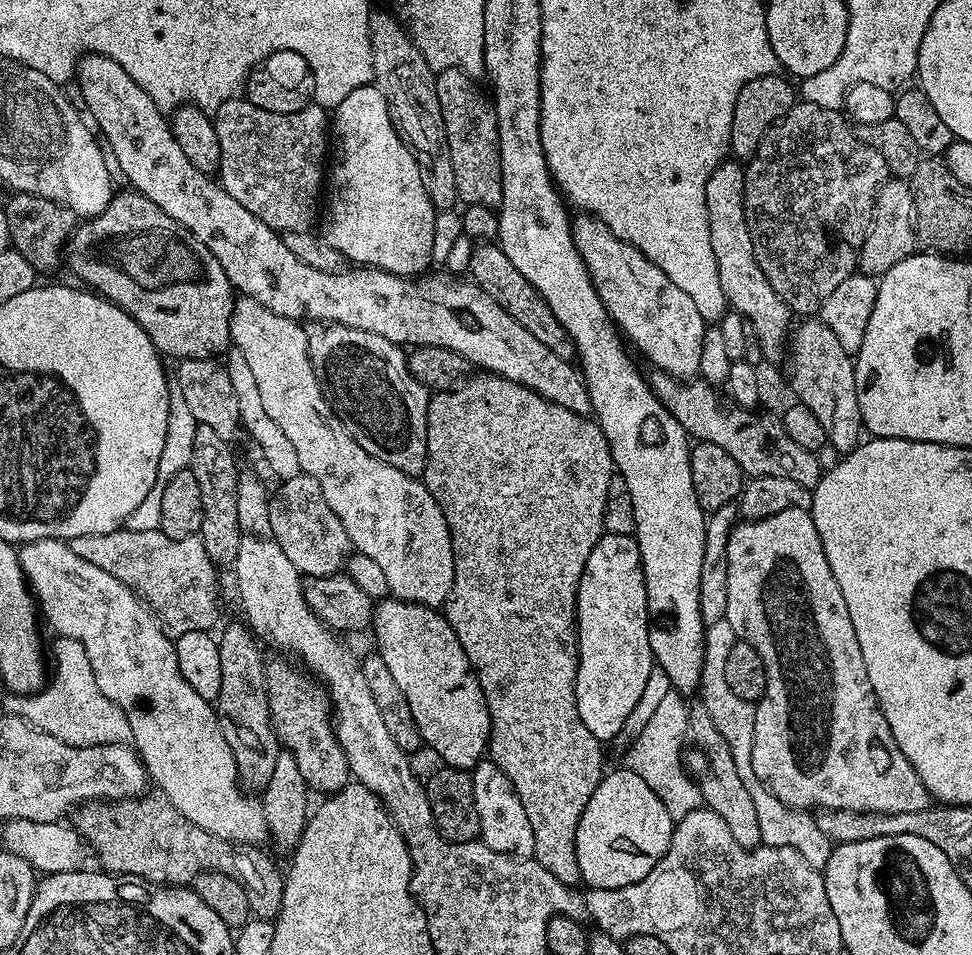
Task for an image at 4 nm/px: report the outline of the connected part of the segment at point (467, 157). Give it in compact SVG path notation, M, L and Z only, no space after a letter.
M447 68L436 72L438 102L444 119L444 133L448 139L450 162L454 162L454 182L457 197L465 205L481 204L499 209L502 198L502 166L500 139L489 97L480 93L473 77L461 68Z

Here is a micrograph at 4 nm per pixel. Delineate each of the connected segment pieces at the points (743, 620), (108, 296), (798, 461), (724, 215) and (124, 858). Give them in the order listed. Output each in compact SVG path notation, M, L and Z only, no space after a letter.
M791 508L782 510L782 514L774 514L770 518L762 518L751 522L737 523L733 528L727 546L728 573L726 574L730 598L726 598L726 614L724 619L734 626L737 640L745 640L758 654L762 654L762 662L766 666L766 690L756 704L754 714L754 774L770 789L786 806L801 810L850 810L851 812L881 812L882 814L906 814L914 810L926 810L933 807L932 795L922 786L914 766L898 750L898 742L894 742L894 734L890 734L890 726L880 709L878 698L874 694L874 686L870 686L870 674L866 674L866 662L862 662L862 646L858 646L858 634L854 634L854 622L850 622L850 610L846 610L846 598L842 598L842 590L838 586L838 578L834 578L834 570L830 570L830 562L826 562L826 550L822 550L822 538L818 538L818 526L814 526L814 518L807 508Z
M127 191L113 198L102 214L77 223L66 245L66 264L72 267L81 285L91 286L104 299L129 312L138 326L146 330L157 352L165 357L176 356L177 361L219 357L219 352L223 353L232 339L234 289L226 278L226 270L222 270L218 258L214 258L190 230L174 222L170 214L139 192Z
M659 370L652 372L650 383L652 393L656 395L663 404L668 407L670 414L674 414L674 418L678 418L678 422L683 426L684 431L688 433L693 441L714 442L714 446L722 446L722 450L726 450L726 454L730 454L730 458L734 458L734 462L738 462L738 466L744 471L745 477L753 476L773 476L774 478L790 478L790 482L798 482L798 486L806 486L807 488L815 488L822 475L822 467L820 468L820 456L810 450L804 450L790 438L783 425L779 415L771 416L768 412L748 411L737 406L729 406L720 401L720 396L713 385L699 379L692 378L685 382L683 379L671 376L669 372Z
M725 158L706 182L706 218L710 226L710 248L714 250L718 282L722 286L725 301L744 317L750 325L751 335L761 344L765 361L771 362L785 355L785 344L794 324L794 313L786 306L786 302L782 302L782 298L778 298L774 286L766 282L766 274L762 274L762 266L758 266L756 261L750 226L746 226L744 169L745 165L741 161Z
M145 794L126 800L89 802L75 809L74 827L86 841L87 847L96 851L96 856L100 859L99 867L113 874L169 886L191 885L195 877L203 872L216 871L218 874L226 874L245 888L251 911L259 919L275 921L276 915L280 913L284 893L285 873L281 868L279 870L270 857L263 856L259 847L235 844L226 838L218 838L218 834L210 834L210 830L202 830L202 826L194 826L194 822L183 816L163 794L155 795Z

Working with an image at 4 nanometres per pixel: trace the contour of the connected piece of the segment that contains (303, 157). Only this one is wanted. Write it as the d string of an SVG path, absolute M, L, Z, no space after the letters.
M237 98L222 102L222 106L218 106L214 113L214 123L216 133L218 134L218 146L220 147L220 166L218 169L218 183L226 190L226 194L230 194L230 198L235 198L237 202L242 202L242 206L246 206L246 210L250 210L250 214L254 214L254 218L262 218L262 222L266 222L266 226L270 226L278 233L285 232L306 232L313 227L312 224L317 223L318 208L316 212L316 203L322 200L322 185L326 180L326 164L324 168L324 155L330 152L330 116L325 109L321 108L315 102L305 103L302 110L298 110L294 114L270 114L270 110L262 110L259 106L254 106L247 98Z

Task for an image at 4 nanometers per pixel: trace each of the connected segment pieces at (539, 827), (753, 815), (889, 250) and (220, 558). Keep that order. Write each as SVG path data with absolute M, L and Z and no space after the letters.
M473 375L463 386L457 386L450 392L435 393L428 401L428 461L422 479L434 502L438 502L444 511L454 554L454 582L448 599L442 605L442 615L447 618L458 642L462 642L462 650L466 650L466 658L482 686L482 694L492 719L492 733L488 739L490 759L500 766L506 778L510 778L518 798L522 798L522 810L526 810L526 818L530 818L530 830L534 830L534 859L550 870L558 882L576 886L581 883L576 857L578 818L582 818L582 810L586 810L586 802L590 802L590 794L594 794L605 771L604 752L600 749L603 748L602 742L594 738L590 730L586 730L586 722L582 722L578 714L576 671L580 648L576 644L576 591L582 570L586 570L586 558L590 558L590 550L594 550L600 537L605 535L606 490L610 490L614 465L610 446L595 419L585 418L574 410L566 410L566 406L551 404L534 390L504 376L479 375Z
M692 706L688 710L688 734L691 743L696 743L698 747L704 751L704 760L708 763L708 777L702 780L700 784L700 794L703 803L707 809L718 814L719 817L726 822L726 826L730 830L730 835L735 838L742 847L753 849L761 847L762 829L758 827L758 813L754 811L754 801L750 798L750 790L746 790L746 786L742 782L742 778L738 774L738 770L734 767L734 758L730 754L730 746L726 746L726 738L722 738L714 722L710 720L710 714L706 712L702 706Z
M890 178L881 186L876 196L876 208L872 211L872 228L860 251L859 271L865 276L884 276L898 262L917 251L916 202L909 181L904 178Z
M198 424L195 431L194 452L191 470L198 478L198 487L202 490L202 526L199 538L206 546L206 554L217 566L235 565L240 545L240 527L238 526L238 482L240 475L236 460L232 457L233 445L218 438L210 426Z

